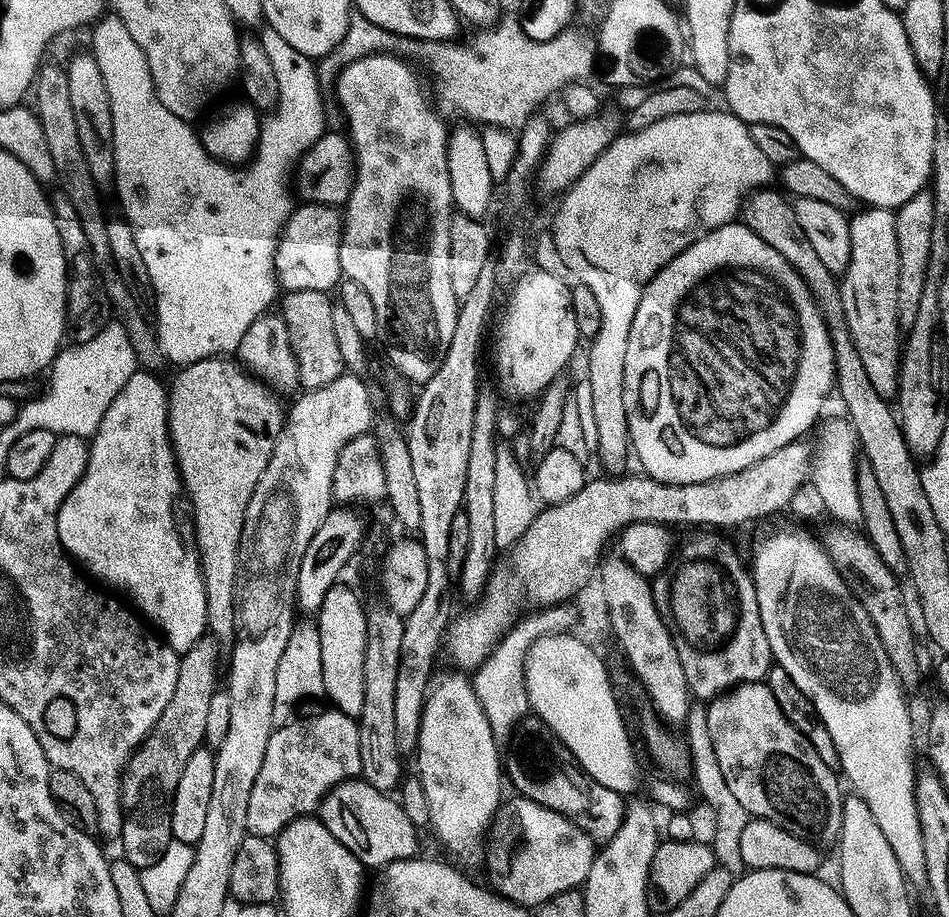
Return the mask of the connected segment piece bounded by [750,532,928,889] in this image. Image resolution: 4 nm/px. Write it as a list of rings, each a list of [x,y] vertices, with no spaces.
[[[776,532],[773,536],[766,537],[757,546],[756,553],[752,556],[750,571],[756,587],[758,610],[762,614],[762,626],[766,630],[766,642],[770,642],[773,661],[790,674],[794,684],[813,704],[817,719],[833,739],[840,759],[839,771],[842,773],[843,779],[847,783],[849,780],[852,783],[851,791],[860,796],[862,802],[866,802],[866,806],[870,806],[870,814],[874,814],[874,819],[878,822],[878,827],[882,829],[882,834],[886,834],[886,842],[890,842],[890,850],[894,850],[894,858],[898,862],[898,866],[902,866],[904,879],[913,889],[923,889],[928,883],[928,871],[926,870],[926,846],[922,846],[922,826],[918,822],[918,806],[916,805],[916,764],[914,759],[912,760],[912,716],[908,713],[908,700],[904,697],[905,685],[901,684],[898,674],[882,646],[882,638],[878,638],[878,630],[874,626],[874,622],[870,622],[870,614],[866,614],[862,602],[858,602],[858,598],[852,593],[840,571],[828,557],[823,543],[817,537],[815,540],[808,532]]]

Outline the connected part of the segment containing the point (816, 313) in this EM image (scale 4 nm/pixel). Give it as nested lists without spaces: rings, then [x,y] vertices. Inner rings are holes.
[[[735,220],[692,245],[687,252],[679,252],[644,288],[634,322],[630,326],[630,343],[626,345],[624,401],[630,448],[635,459],[636,456],[640,459],[644,467],[641,469],[653,480],[663,484],[693,484],[734,474],[738,470],[746,470],[746,466],[754,466],[754,462],[766,458],[766,454],[782,450],[782,446],[797,443],[807,428],[815,429],[818,424],[816,419],[824,408],[824,399],[828,391],[833,391],[835,383],[836,363],[832,338],[826,327],[826,318],[809,288],[778,250],[767,245],[748,225]]]

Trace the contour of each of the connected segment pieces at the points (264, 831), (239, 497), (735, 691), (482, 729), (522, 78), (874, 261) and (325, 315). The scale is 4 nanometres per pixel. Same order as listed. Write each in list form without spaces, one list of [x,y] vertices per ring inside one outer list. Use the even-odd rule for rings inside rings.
[[[325,707],[325,712],[320,712],[317,716],[308,716],[305,720],[293,719],[287,724],[279,725],[270,734],[270,742],[266,742],[266,758],[262,758],[262,767],[258,770],[258,778],[254,778],[254,786],[250,789],[250,802],[246,805],[246,826],[249,833],[254,836],[266,836],[276,838],[288,824],[300,817],[311,817],[319,809],[329,790],[338,786],[343,780],[355,780],[362,773],[362,738],[360,737],[360,725],[357,717],[342,714],[337,708]]]
[[[213,358],[194,362],[193,364],[183,365],[179,369],[180,373],[173,378],[172,384],[168,388],[168,436],[172,440],[172,449],[176,455],[176,464],[180,468],[180,478],[183,491],[188,492],[192,499],[192,516],[194,521],[194,535],[196,537],[196,550],[200,554],[200,569],[204,572],[204,585],[206,586],[206,614],[208,615],[207,631],[210,636],[217,641],[220,646],[231,646],[236,642],[236,581],[240,572],[240,539],[244,529],[244,519],[246,510],[250,504],[251,495],[258,486],[262,474],[268,468],[268,463],[272,457],[274,446],[280,437],[280,431],[284,429],[286,419],[286,408],[282,403],[281,397],[273,392],[263,380],[256,379],[251,372],[245,370],[235,359],[232,358]]]
[[[767,683],[737,684],[711,701],[707,710],[710,742],[714,742],[718,766],[722,766],[726,786],[730,786],[734,798],[742,802],[749,817],[774,822],[774,826],[782,826],[782,830],[802,836],[817,846],[835,845],[840,838],[844,809],[844,796],[840,792],[841,777],[822,762],[807,736],[787,720]]]
[[[451,671],[431,685],[424,704],[420,737],[414,753],[417,768],[415,771],[422,782],[422,788],[426,790],[426,798],[430,801],[431,831],[436,831],[436,836],[444,843],[445,850],[450,855],[457,856],[461,865],[476,864],[479,860],[481,863],[485,855],[486,837],[502,803],[502,752],[500,756],[501,745],[490,730],[490,722],[486,722],[484,707],[478,702],[473,681],[469,677],[467,680],[463,671]]]
[[[353,9],[349,13],[348,17],[346,38],[343,39],[343,42],[340,43],[339,46],[337,46],[329,56],[324,56],[319,59],[319,62],[316,64],[316,77],[319,80],[321,89],[323,91],[330,92],[335,89],[335,78],[337,78],[337,76],[340,75],[340,72],[350,62],[356,61],[364,56],[370,56],[378,52],[387,52],[389,54],[395,52],[397,55],[412,59],[415,63],[420,62],[422,65],[428,68],[431,76],[433,77],[432,80],[435,84],[434,90],[436,92],[436,96],[434,90],[433,93],[434,93],[434,106],[437,111],[447,112],[446,110],[452,110],[457,105],[462,113],[466,114],[472,120],[484,123],[484,126],[499,127],[501,129],[507,130],[520,130],[523,127],[523,125],[525,125],[525,123],[528,121],[528,119],[531,118],[532,115],[535,115],[537,113],[537,110],[539,109],[537,107],[542,105],[552,94],[556,93],[557,95],[562,89],[566,88],[569,84],[586,82],[592,78],[590,76],[594,70],[594,60],[595,59],[597,60],[598,58],[597,43],[593,40],[593,37],[591,40],[591,38],[586,33],[574,29],[575,28],[564,29],[552,39],[536,40],[530,38],[528,35],[525,34],[523,21],[517,15],[516,17],[505,15],[499,21],[499,23],[491,26],[491,28],[481,29],[476,34],[478,36],[474,40],[474,46],[470,46],[468,44],[456,44],[457,42],[451,41],[418,40],[418,39],[410,39],[407,36],[396,36],[392,32],[386,31],[384,28],[378,27],[372,22],[370,22],[370,20],[366,18],[366,16],[363,15],[361,11]]]
[[[868,206],[863,209],[855,217],[849,219],[850,228],[850,262],[849,266],[842,273],[842,279],[839,281],[840,297],[842,298],[842,306],[844,307],[844,317],[848,323],[848,329],[852,335],[854,346],[858,346],[858,355],[862,358],[862,366],[866,366],[866,375],[870,377],[870,383],[874,385],[874,390],[878,390],[878,394],[882,394],[886,398],[895,397],[900,390],[900,357],[902,355],[902,331],[898,322],[898,280],[900,266],[900,237],[898,235],[898,216],[891,208],[878,208]]]
[[[300,290],[284,292],[284,312],[282,319],[288,333],[292,349],[298,362],[298,374],[301,385],[311,390],[326,386],[334,378],[345,375],[343,356],[339,349],[338,337],[335,330],[338,327],[336,312],[332,309],[333,297],[318,290]],[[332,299],[332,300],[331,300]]]

